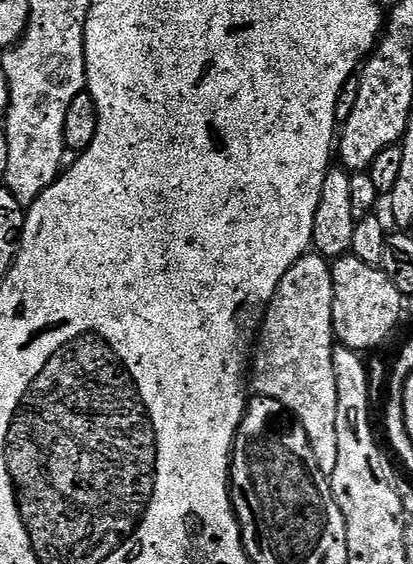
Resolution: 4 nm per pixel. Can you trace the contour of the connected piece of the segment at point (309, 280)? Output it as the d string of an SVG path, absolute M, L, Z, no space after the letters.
M308 251L285 271L277 291L265 307L257 344L253 349L254 392L277 399L305 427L315 467L329 475L337 467L337 383L333 375L333 351L337 344L333 327L333 287L327 258Z

